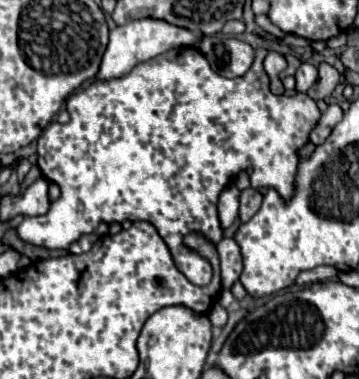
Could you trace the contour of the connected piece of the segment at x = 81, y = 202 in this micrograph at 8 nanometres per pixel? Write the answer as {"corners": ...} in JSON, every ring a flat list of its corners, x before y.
{"corners":[[174,48,168,50,156,58,150,58,146,62,140,62,130,74,120,76,120,78,112,78,112,80,94,80,88,88,80,90,78,94,72,94,66,100,66,110,70,114,70,122,68,124,58,124,58,122,50,122,44,132,38,138,38,168,42,172,42,176,50,182,56,182,60,186,60,198,56,200,56,204,50,204,48,212,42,216,28,216,22,220,22,224,18,226,18,236,34,246,44,246,44,248,64,248,68,250,72,242,76,242,82,234,92,234,96,230,96,226,102,222,112,224,112,222,124,222,124,220,146,220,152,226,156,226,158,234,162,236,162,240,166,242,176,268,196,286,206,286,212,278,212,268,208,266,208,262,204,262,204,258,192,250,188,250,184,246,184,236,190,232,202,232,212,244,218,244,222,238,222,228,220,228,220,220,218,220,218,196,220,192,234,180,234,176,240,170,248,170,252,168,252,184,254,188,266,188,272,186,280,192,282,198,290,198,294,192,294,176,296,176,296,168,298,168,298,150,308,142,308,134,310,130,316,126,316,122,320,120,320,110,316,106,316,102,304,94,298,96,276,96,270,92,270,78,262,66,264,56,268,52,264,48,256,50,256,60,252,64,252,68,248,70,248,74,228,80,220,74,216,74,208,60,200,54,198,48]]}

